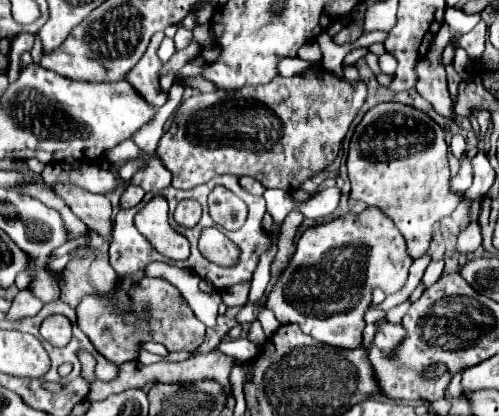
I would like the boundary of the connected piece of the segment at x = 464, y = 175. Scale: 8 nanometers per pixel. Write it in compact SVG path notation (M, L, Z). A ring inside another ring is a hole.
M468 154L461 163L461 169L456 177L450 178L451 190L453 192L465 192L473 182L473 169L471 165L471 155Z

